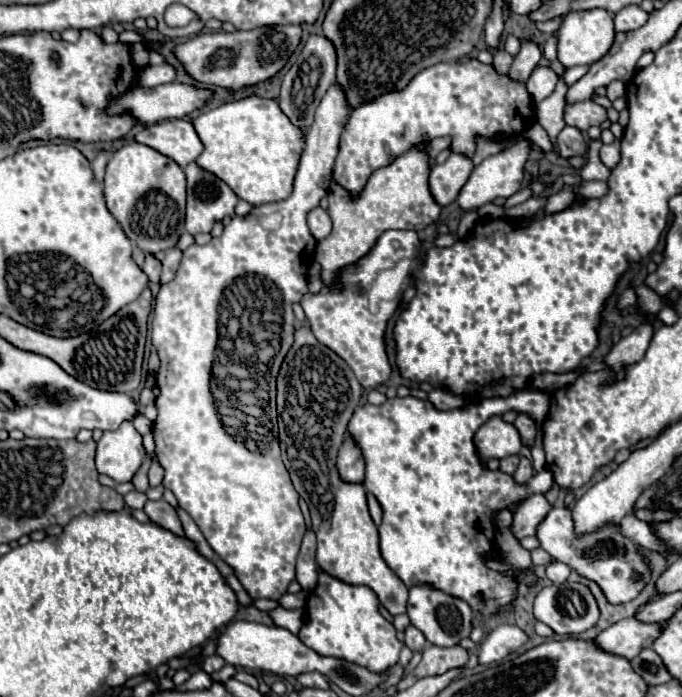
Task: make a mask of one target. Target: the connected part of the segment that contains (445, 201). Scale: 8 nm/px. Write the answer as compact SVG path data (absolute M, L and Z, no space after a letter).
M450 154L442 166L434 166L430 172L430 192L440 206L448 206L458 198L462 184L470 178L472 160L462 154Z

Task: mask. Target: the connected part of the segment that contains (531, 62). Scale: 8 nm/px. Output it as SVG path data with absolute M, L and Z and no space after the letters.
M522 40L522 48L514 58L510 76L514 76L516 80L526 80L526 76L530 76L530 72L538 66L540 58L542 58L540 46L534 40Z

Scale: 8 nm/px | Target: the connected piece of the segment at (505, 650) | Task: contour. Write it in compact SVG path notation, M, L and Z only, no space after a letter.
M500 624L490 634L486 634L486 638L482 640L482 644L478 648L478 660L480 660L480 664L498 662L504 656L508 656L510 652L518 650L526 640L528 640L528 636L518 626Z

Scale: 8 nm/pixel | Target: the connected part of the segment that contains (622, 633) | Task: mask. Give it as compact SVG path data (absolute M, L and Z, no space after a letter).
M626 618L604 630L596 638L596 644L606 652L620 654L632 660L644 648L650 648L660 634L662 634L662 624L638 624L638 620L634 618Z

